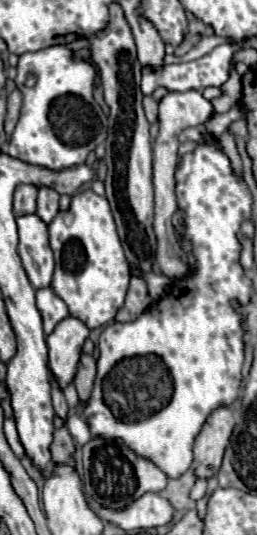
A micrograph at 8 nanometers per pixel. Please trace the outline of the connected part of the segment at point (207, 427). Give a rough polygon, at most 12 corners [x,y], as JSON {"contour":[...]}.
{"contour":[[230,407],[208,415],[194,441],[196,475],[218,473],[232,429]]}

